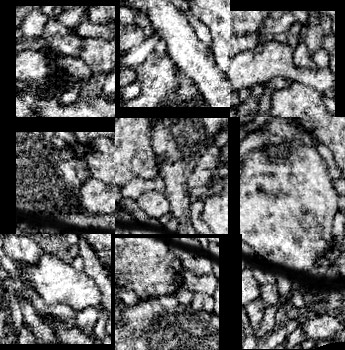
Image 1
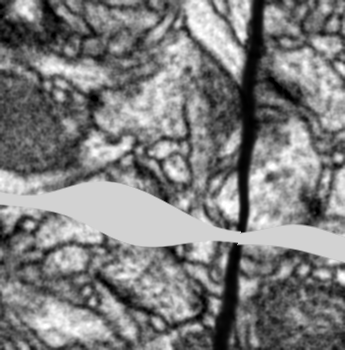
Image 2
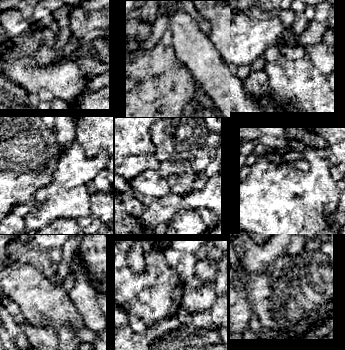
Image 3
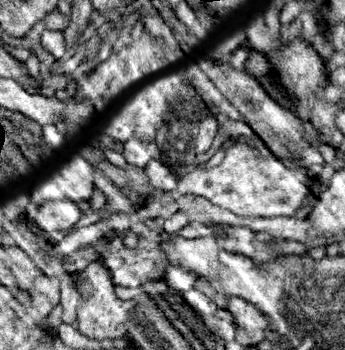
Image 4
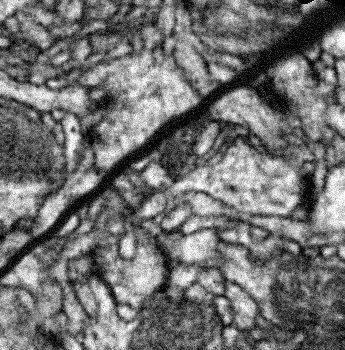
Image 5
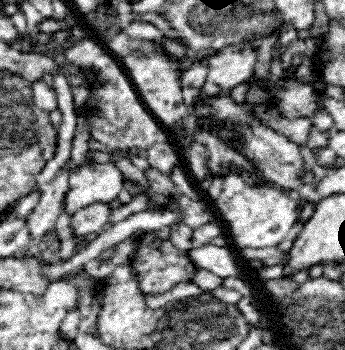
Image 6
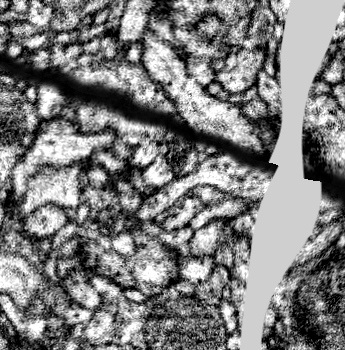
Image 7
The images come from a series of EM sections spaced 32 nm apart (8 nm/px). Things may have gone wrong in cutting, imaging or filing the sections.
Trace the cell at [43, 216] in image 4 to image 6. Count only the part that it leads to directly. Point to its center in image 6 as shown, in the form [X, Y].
[89, 220]

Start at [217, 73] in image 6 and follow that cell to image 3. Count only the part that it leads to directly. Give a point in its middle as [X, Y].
[245, 41]

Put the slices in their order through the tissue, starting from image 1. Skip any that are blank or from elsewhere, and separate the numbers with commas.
1, 2, 3, 7, 5, 4, 6

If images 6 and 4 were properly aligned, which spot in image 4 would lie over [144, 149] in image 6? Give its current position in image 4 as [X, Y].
[119, 139]

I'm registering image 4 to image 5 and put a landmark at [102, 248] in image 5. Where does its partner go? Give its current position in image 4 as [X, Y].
[104, 240]

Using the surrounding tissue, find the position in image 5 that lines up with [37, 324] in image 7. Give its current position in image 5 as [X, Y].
[53, 319]

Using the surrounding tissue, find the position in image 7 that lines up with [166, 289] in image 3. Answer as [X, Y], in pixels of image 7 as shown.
[163, 263]

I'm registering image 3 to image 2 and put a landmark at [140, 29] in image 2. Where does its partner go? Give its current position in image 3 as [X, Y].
[132, 41]

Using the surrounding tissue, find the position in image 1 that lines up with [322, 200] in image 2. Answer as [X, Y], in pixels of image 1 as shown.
[338, 237]

